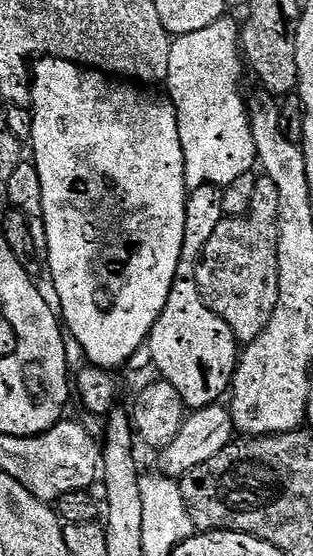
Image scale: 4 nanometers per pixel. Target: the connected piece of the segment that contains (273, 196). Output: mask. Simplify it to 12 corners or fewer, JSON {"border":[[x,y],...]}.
{"border":[[255,181],[196,269],[200,297],[251,343],[280,293],[280,192]]}

